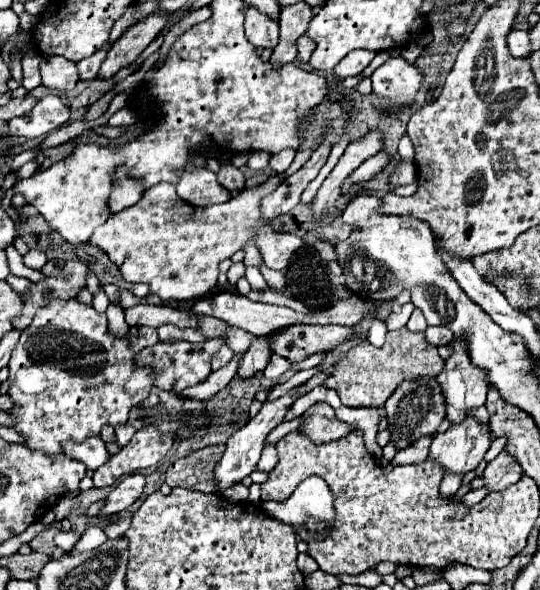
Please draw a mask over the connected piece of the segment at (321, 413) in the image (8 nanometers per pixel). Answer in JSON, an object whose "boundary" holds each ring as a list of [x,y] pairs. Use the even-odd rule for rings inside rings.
{"boundary":[[[321,401],[311,405],[299,417],[299,421],[301,421],[299,433],[309,437],[311,441],[315,441],[317,445],[331,443],[335,439],[341,439],[349,431],[353,431],[347,423],[343,423],[335,417],[335,411],[327,403],[321,403]]]}

